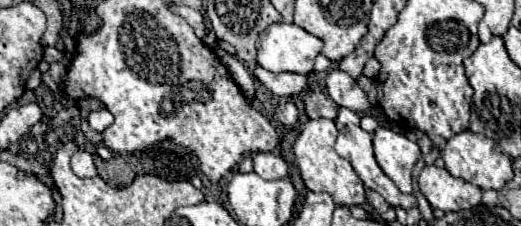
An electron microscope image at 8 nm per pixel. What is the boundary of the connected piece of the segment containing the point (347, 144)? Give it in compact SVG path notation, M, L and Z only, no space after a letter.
M339 108L339 114L337 114L337 118L335 118L335 124L337 124L337 130L339 130L335 150L337 150L339 156L343 156L343 158L347 158L347 160L351 162L351 166L353 166L355 172L357 172L357 176L363 180L365 188L379 192L379 194L389 202L389 206L393 206L393 208L405 208L405 210L417 208L417 198L415 198L413 194L403 194L403 192L399 192L399 188L397 188L397 186L383 174L383 170L379 168L379 164L377 164L377 160L375 160L375 156L373 156L371 134L367 134L365 130L361 130L361 126L359 126L359 116L357 116L355 112L347 110L347 108Z

